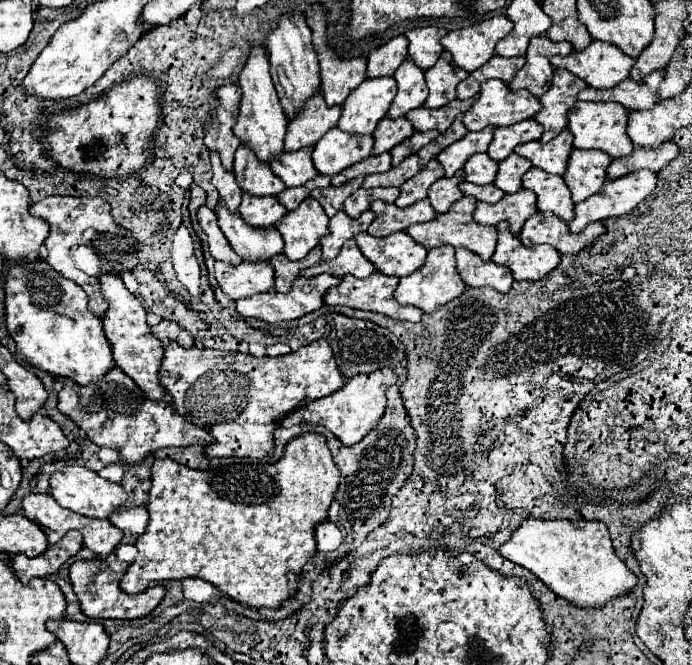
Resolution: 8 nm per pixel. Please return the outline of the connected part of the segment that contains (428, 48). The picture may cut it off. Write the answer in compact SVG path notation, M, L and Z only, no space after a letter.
M420 27L420 29L412 29L406 33L410 47L408 47L408 55L414 59L414 63L420 69L430 69L440 53L444 51L440 45L440 39L446 35L448 31L442 27Z

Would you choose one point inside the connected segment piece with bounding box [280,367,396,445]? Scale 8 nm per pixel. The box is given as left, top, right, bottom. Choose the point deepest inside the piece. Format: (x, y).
(350, 412)

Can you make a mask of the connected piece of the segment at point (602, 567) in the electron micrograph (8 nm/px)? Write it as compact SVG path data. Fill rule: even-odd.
M528 517L498 549L498 553L512 563L532 571L556 595L578 607L602 607L606 601L634 589L638 581L636 575L624 565L624 561L616 557L610 533L606 525L598 521L552 521Z

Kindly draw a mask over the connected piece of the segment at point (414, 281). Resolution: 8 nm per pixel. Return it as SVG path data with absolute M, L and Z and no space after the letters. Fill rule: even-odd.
M444 245L438 249L430 249L426 263L416 269L412 275L406 275L400 279L400 285L394 291L394 297L398 303L402 305L414 305L418 309L422 309L424 313L432 313L438 305L444 305L446 301L452 301L454 297L462 295L466 289L464 281L458 275L456 269L456 259L454 259L454 247Z

